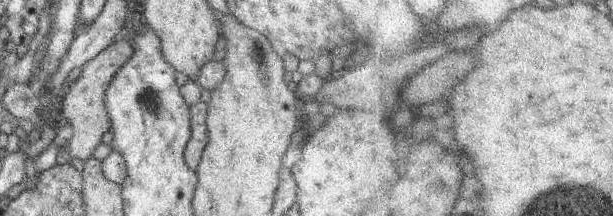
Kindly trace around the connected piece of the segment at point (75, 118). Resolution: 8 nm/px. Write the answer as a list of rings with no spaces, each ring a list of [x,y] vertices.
[[[129,35],[117,40],[117,42],[112,42],[103,52],[94,56],[82,66],[83,70],[80,77],[76,82],[70,83],[67,90],[63,92],[58,103],[58,109],[61,109],[61,112],[65,115],[68,120],[67,124],[71,126],[73,132],[68,143],[65,144],[66,151],[71,159],[90,159],[93,150],[101,143],[103,134],[111,129],[111,120],[107,116],[105,106],[107,88],[109,88],[109,82],[115,76],[115,72],[131,58],[131,54],[133,54],[133,44],[131,44]]]

